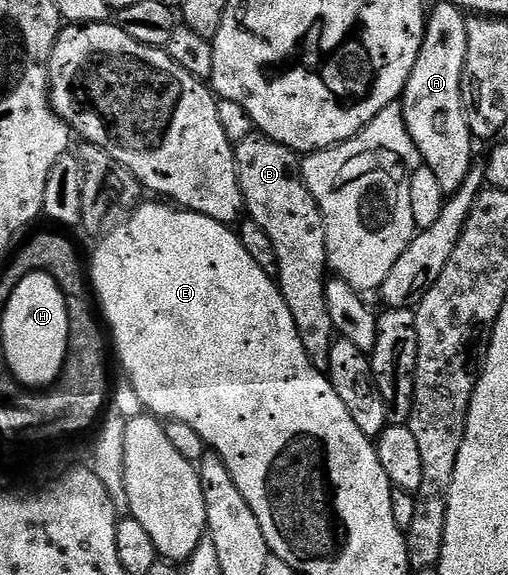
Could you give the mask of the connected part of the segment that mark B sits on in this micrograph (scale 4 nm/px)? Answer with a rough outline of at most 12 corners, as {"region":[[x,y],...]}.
{"region":[[253,131],[234,146],[246,216],[277,251],[301,343],[327,372],[337,334],[319,205],[300,154]]}

